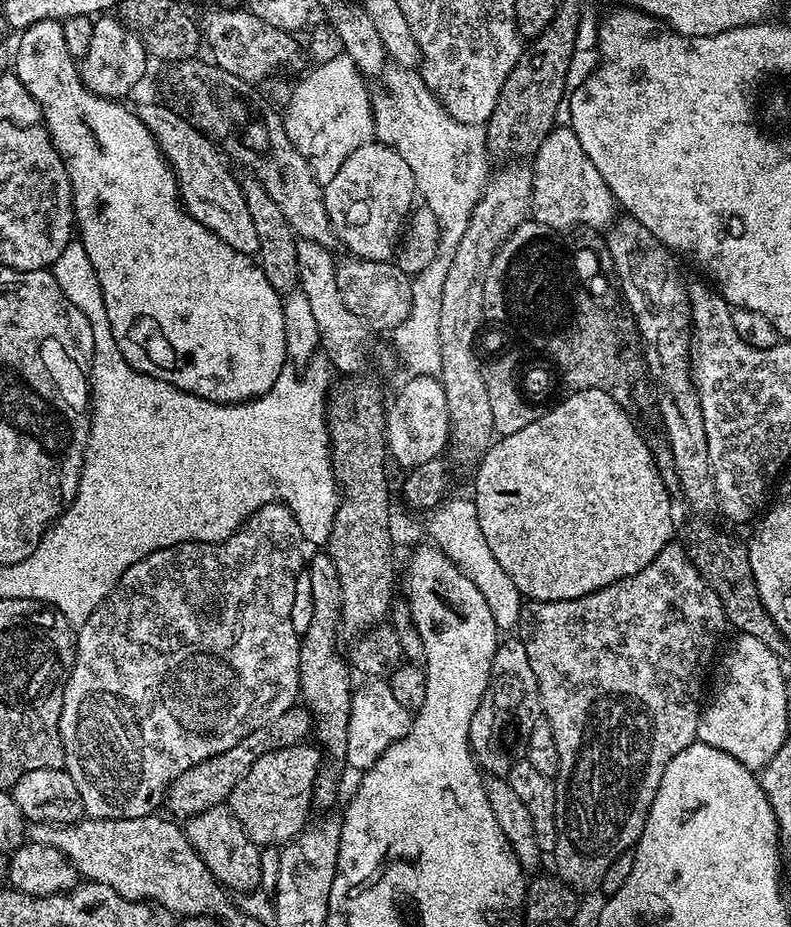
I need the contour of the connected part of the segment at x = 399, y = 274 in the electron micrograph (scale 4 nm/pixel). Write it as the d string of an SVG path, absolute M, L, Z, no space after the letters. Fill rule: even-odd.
M351 254L345 257L345 260L340 258L335 263L338 291L346 310L369 325L384 320L388 330L394 330L399 324L406 322L406 314L410 312L412 305L412 276L403 272L395 262L363 260L361 256Z

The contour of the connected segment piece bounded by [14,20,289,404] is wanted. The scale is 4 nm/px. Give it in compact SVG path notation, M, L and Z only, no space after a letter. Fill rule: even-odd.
M39 20L34 22L34 26L23 29L19 36L16 48L14 44L14 75L22 81L28 93L36 99L36 105L42 109L43 127L47 128L52 145L64 159L64 169L68 171L68 181L72 187L74 228L78 233L79 243L83 244L98 274L98 286L102 286L102 298L106 302L106 318L110 318L112 337L114 342L118 342L118 350L122 350L122 358L126 358L126 362L142 374L170 382L175 388L201 396L215 404L243 404L245 400L255 400L269 392L289 359L286 331L283 330L281 293L276 292L270 282L266 282L266 274L262 274L259 263L249 253L234 250L234 246L226 246L226 242L222 242L218 234L202 226L202 222L195 220L182 207L176 173L165 160L164 153L157 146L148 127L140 121L139 115L133 109L131 112L122 102L113 102L107 96L95 96L81 82L77 61L73 60L70 50L66 50L66 42L62 39L61 21Z

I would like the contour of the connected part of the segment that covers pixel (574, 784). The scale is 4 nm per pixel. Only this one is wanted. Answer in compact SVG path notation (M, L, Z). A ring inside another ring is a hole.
M670 542L655 558L638 574L628 576L617 584L606 586L597 592L586 594L573 600L534 600L521 603L518 638L526 646L526 654L530 658L530 666L534 666L534 678L538 678L540 706L543 719L547 720L554 734L554 746L558 746L560 766L556 769L554 783L556 785L556 869L555 875L563 880L569 888L581 893L596 888L604 880L604 875L612 868L612 863L624 851L635 849L644 823L648 817L650 806L656 797L658 786L662 782L662 774L666 766L678 753L686 750L697 739L696 727L702 718L700 704L700 687L705 687L704 673L709 671L712 655L716 652L716 643L720 640L720 631L726 628L723 602L703 580L701 574L691 562L685 545ZM616 728L616 760L620 760L620 820L608 820L608 756L611 752L611 731Z

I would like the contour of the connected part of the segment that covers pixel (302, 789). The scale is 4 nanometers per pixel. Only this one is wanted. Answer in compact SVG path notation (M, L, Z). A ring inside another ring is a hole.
M312 742L267 752L250 766L247 774L234 786L226 801L227 807L231 808L234 818L238 818L246 834L257 846L283 846L293 840L299 832L304 831L310 820L308 811L313 811L314 808L312 794L322 771L320 756L322 757L321 749Z

